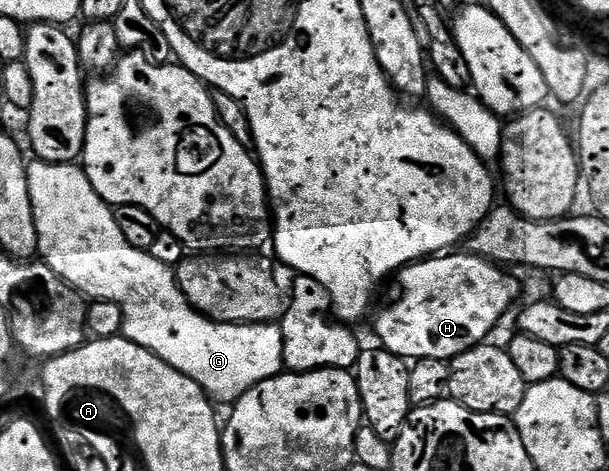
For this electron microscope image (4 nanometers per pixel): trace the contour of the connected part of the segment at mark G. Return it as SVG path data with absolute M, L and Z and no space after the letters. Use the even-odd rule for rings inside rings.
M33 161L28 164L31 205L35 209L35 229L39 233L39 255L64 283L81 292L90 300L102 299L117 303L123 309L125 318L124 338L135 345L155 353L167 365L179 373L191 377L205 390L210 400L218 404L232 405L255 385L282 374L283 333L277 323L216 323L201 312L196 311L181 292L177 284L174 268L155 261L148 251L135 249L119 233L119 225L113 216L114 208L95 193L87 177L84 166L77 163L43 163Z

